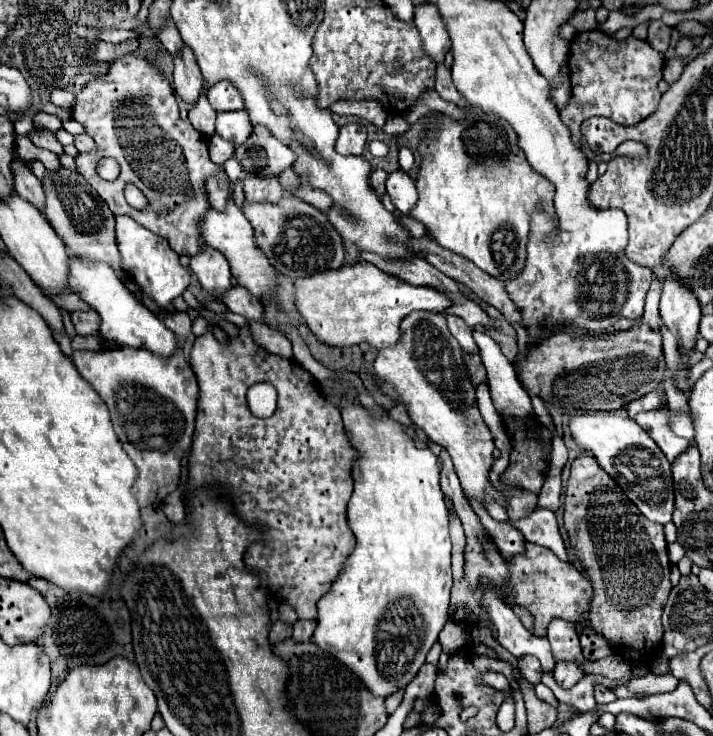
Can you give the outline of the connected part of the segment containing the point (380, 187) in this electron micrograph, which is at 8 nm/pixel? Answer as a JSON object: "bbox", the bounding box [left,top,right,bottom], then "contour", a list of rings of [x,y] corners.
{"bbox":[370,170,388,198],"contour":[[[372,170],[372,174],[370,174],[370,182],[372,182],[372,188],[376,190],[376,194],[378,194],[378,198],[382,198],[384,194],[386,194],[386,188],[384,188],[384,182],[386,182],[388,174],[384,172],[384,170]]]}

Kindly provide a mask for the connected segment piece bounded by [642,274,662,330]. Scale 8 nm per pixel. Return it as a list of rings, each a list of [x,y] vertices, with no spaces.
[[[656,274],[652,276],[652,286],[650,286],[650,292],[646,296],[646,310],[644,310],[644,316],[642,320],[646,324],[650,324],[654,330],[658,330],[658,300],[660,300],[660,294],[662,294],[662,286],[656,278]]]

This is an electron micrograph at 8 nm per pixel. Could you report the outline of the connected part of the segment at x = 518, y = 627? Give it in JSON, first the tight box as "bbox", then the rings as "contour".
{"bbox":[484,588,554,674],"contour":[[[486,588],[484,590],[484,608],[488,610],[496,630],[498,630],[498,642],[516,658],[530,654],[536,656],[540,660],[540,666],[544,672],[552,674],[554,672],[554,658],[552,658],[552,650],[546,638],[538,638],[532,632],[528,632],[522,622],[518,620],[518,616],[512,612],[512,608],[508,608],[502,600],[496,598],[496,594]]]}

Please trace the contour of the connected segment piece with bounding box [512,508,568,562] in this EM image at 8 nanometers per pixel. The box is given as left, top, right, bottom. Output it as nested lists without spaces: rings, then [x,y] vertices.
[[[534,510],[530,516],[514,520],[512,522],[516,526],[516,530],[520,530],[520,534],[524,534],[524,538],[528,542],[540,544],[550,548],[562,562],[568,562],[568,554],[566,554],[566,546],[564,540],[560,536],[560,528],[556,522],[554,512],[550,510]]]

